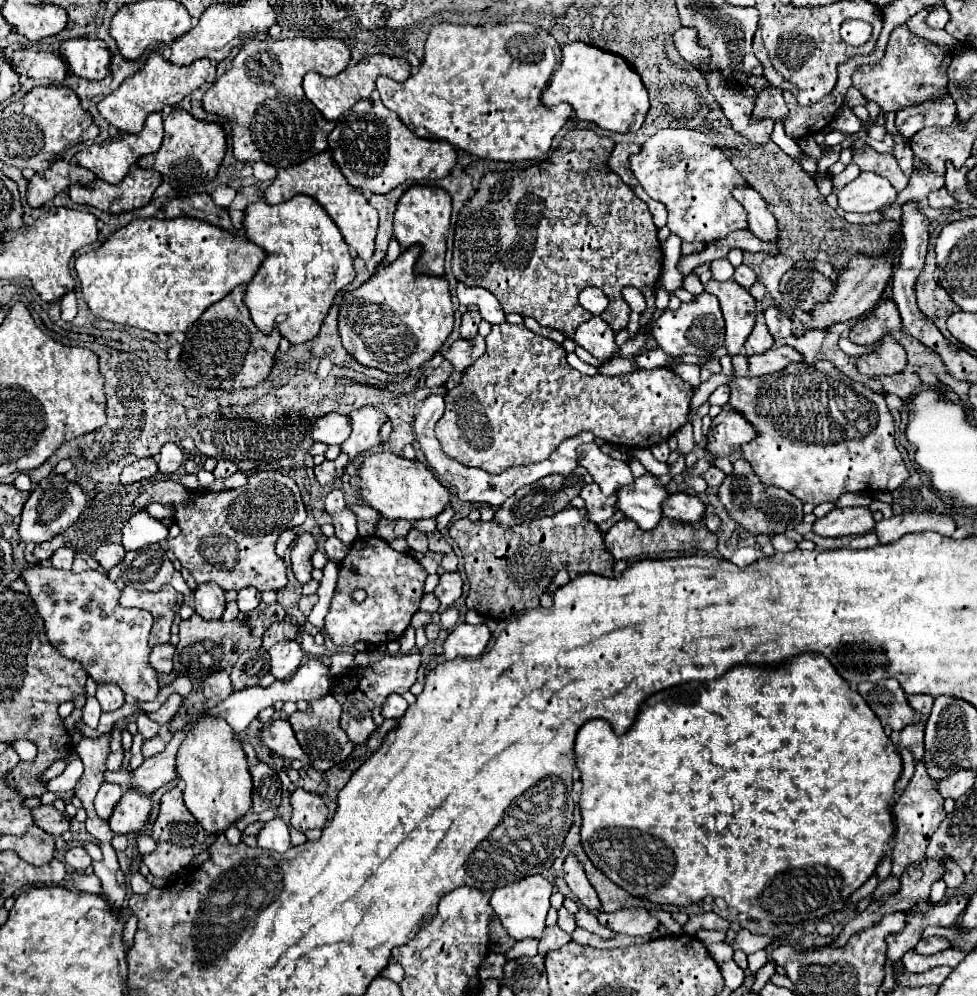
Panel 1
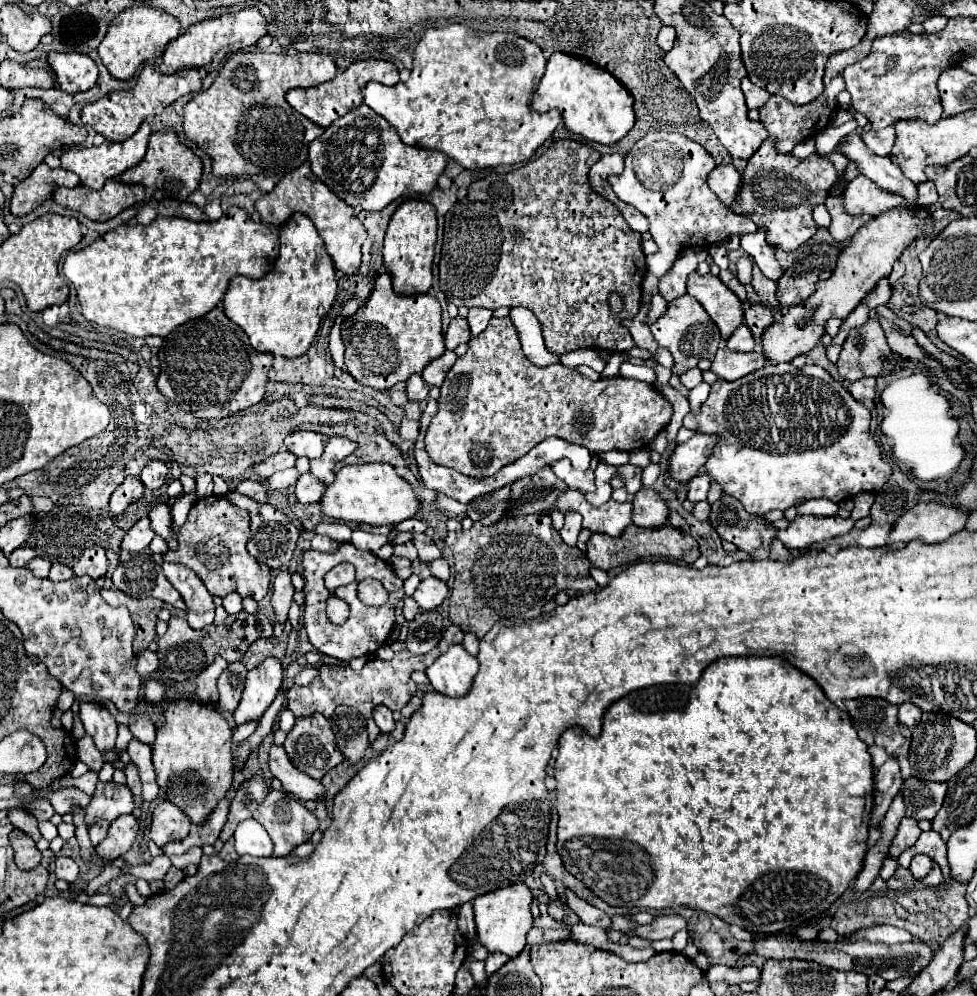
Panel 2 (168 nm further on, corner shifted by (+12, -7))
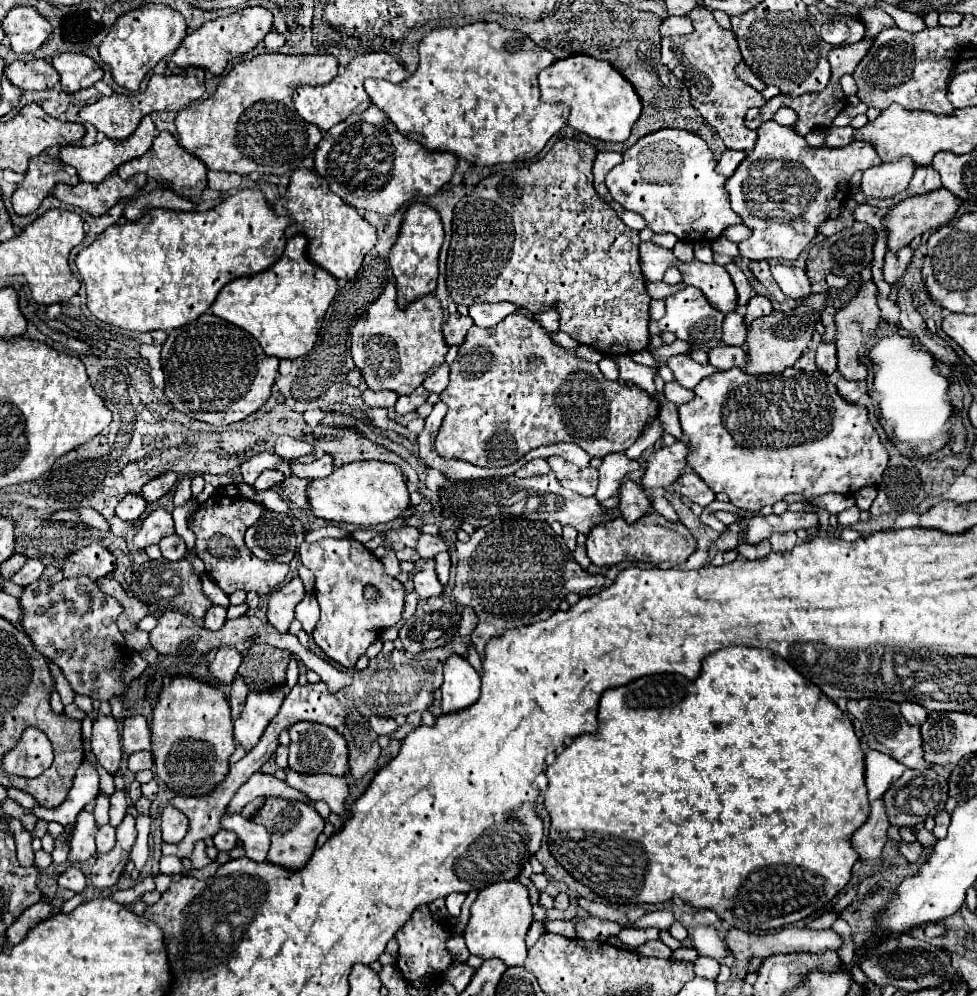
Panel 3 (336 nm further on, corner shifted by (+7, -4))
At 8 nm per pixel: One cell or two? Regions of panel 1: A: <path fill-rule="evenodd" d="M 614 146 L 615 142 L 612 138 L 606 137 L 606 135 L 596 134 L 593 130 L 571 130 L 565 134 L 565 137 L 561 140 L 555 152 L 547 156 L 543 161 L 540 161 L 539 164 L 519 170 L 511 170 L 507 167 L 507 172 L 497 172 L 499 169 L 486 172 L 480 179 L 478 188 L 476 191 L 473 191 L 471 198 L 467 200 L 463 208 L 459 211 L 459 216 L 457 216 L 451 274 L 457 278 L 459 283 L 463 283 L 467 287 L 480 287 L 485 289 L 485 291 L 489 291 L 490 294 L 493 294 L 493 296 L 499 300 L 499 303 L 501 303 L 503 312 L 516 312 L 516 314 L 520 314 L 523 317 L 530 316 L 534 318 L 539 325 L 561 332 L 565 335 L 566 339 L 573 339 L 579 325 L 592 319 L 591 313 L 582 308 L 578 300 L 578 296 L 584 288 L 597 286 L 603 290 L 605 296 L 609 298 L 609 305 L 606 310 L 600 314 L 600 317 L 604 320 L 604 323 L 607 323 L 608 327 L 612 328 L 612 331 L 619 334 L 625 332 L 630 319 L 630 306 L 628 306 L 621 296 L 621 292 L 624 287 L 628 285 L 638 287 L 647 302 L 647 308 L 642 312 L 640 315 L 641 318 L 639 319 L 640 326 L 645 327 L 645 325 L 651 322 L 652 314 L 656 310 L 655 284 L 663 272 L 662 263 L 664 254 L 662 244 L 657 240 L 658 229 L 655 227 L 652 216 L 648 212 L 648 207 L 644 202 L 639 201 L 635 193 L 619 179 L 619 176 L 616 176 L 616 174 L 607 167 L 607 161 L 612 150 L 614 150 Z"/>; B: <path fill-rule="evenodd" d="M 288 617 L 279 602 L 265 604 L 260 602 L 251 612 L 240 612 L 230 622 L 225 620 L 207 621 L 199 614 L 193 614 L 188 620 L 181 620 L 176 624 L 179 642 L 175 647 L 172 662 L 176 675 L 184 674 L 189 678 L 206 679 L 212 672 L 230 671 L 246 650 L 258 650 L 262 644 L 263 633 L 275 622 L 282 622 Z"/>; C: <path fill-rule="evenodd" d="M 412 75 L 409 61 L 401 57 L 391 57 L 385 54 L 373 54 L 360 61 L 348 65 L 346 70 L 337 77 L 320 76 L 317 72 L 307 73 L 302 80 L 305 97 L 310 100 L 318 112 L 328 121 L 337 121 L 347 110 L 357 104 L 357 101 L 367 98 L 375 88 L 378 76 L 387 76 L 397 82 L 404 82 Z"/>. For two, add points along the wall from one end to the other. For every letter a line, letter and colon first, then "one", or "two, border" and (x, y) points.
A: one
B: one
C: one

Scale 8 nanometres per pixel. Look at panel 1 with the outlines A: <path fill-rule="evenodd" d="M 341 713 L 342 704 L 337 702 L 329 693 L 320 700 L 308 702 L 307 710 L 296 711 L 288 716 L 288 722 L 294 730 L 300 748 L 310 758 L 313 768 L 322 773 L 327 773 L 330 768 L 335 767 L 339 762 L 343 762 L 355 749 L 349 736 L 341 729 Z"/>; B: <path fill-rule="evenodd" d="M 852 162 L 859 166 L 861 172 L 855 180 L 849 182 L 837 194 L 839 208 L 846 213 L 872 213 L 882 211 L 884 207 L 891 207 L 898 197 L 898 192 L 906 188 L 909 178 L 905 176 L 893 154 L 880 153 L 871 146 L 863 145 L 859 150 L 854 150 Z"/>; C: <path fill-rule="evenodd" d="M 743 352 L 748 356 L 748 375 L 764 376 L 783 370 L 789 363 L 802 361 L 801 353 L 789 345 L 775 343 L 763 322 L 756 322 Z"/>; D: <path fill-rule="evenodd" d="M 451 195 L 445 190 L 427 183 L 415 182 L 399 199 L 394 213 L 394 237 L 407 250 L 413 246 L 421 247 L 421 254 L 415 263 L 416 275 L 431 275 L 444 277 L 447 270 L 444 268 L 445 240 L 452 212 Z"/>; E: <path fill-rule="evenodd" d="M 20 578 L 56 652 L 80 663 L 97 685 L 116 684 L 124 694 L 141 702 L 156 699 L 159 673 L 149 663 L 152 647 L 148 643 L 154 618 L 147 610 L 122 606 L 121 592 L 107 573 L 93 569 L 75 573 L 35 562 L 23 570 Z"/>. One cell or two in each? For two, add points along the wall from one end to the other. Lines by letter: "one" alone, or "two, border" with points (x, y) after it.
A: one
B: two, border (861, 171), (873, 171), (882, 175), (897, 192)
C: two, border (775, 345), (765, 351), (753, 353), (748, 357)
D: one
E: one

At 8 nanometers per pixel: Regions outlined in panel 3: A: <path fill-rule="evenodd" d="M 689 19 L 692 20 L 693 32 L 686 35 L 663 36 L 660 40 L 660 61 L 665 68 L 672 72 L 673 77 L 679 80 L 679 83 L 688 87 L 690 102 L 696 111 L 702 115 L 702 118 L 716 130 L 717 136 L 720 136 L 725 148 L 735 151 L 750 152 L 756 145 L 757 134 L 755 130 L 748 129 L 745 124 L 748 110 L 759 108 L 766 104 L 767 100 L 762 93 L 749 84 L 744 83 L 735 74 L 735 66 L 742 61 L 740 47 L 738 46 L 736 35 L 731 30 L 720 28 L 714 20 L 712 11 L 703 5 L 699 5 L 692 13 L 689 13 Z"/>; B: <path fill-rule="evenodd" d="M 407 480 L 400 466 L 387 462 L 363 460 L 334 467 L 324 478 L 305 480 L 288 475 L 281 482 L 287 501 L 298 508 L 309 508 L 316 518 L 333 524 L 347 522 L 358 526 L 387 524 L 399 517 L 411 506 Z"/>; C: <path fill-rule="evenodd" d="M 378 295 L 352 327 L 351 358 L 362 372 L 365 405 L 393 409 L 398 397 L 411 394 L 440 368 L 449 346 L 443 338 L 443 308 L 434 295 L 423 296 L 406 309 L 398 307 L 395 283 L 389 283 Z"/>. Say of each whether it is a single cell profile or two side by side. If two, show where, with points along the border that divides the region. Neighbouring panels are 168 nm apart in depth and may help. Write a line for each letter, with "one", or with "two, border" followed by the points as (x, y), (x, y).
A: one
B: two, border (309, 480), (305, 486), (305, 495), (309, 507)
C: two, border (363, 386), (367, 386), (375, 391), (390, 389), (399, 396)

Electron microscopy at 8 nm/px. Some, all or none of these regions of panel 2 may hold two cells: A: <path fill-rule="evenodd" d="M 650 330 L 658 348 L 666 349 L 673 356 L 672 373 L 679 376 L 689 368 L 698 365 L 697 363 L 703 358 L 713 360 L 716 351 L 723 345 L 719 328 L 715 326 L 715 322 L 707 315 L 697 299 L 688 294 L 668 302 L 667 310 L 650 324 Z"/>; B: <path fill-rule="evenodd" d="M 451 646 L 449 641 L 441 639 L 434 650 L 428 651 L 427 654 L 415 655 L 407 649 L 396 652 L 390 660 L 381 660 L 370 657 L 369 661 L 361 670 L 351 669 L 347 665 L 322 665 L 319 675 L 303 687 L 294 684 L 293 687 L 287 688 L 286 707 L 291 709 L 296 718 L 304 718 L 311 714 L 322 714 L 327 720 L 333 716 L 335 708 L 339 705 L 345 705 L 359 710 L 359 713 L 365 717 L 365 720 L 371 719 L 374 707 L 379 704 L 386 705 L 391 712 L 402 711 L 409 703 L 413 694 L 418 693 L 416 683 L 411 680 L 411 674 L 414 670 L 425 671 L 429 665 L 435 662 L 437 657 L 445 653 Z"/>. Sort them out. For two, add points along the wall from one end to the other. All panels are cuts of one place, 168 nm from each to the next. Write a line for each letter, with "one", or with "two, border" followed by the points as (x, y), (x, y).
A: one
B: one

